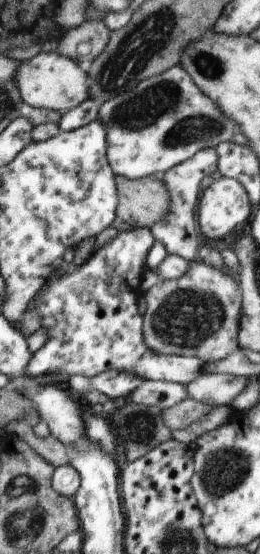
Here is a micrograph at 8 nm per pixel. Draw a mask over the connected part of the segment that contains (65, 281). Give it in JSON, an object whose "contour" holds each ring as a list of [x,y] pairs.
{"contour":[[[135,227],[129,232],[118,232],[111,241],[108,241],[104,246],[101,246],[96,252],[90,254],[90,257],[79,268],[71,270],[71,272],[65,272],[61,274],[61,268],[55,269],[46,281],[46,284],[39,290],[38,295],[34,298],[34,310],[40,317],[40,327],[46,329],[46,342],[43,347],[35,352],[30,360],[27,368],[27,374],[29,376],[39,377],[42,379],[56,380],[64,382],[71,377],[77,375],[84,375],[87,377],[95,377],[99,374],[116,371],[119,373],[128,373],[129,375],[137,376],[143,381],[168,381],[173,383],[180,383],[181,385],[187,385],[191,383],[198,375],[203,373],[201,371],[202,366],[206,363],[196,357],[183,357],[180,355],[161,355],[157,351],[153,351],[151,347],[146,345],[143,316],[138,308],[139,301],[139,286],[141,285],[141,274],[143,274],[143,266],[145,266],[145,260],[148,260],[150,251],[153,250],[153,246],[156,244],[157,238],[152,234],[152,231],[147,227]]]}

